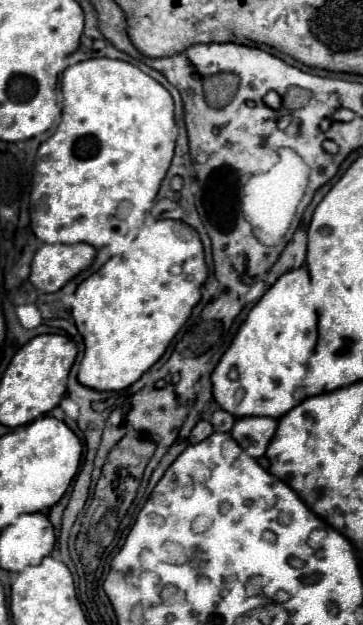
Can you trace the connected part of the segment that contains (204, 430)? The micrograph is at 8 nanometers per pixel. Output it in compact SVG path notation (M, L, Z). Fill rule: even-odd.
M201 420L201 422L197 422L195 428L191 430L191 434L189 434L189 442L191 442L191 444L197 444L197 442L205 440L205 438L211 436L211 434L213 434L213 426L211 426L207 420Z

